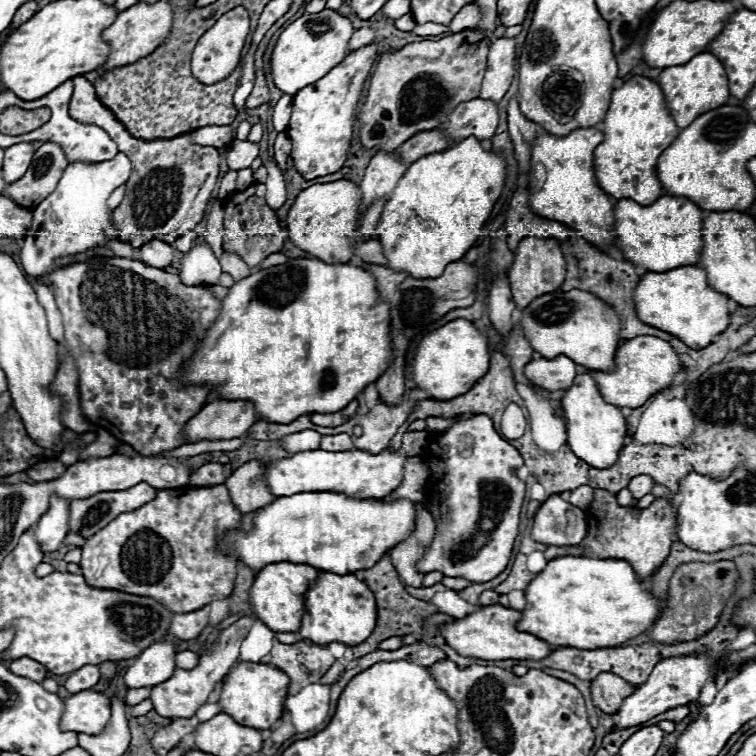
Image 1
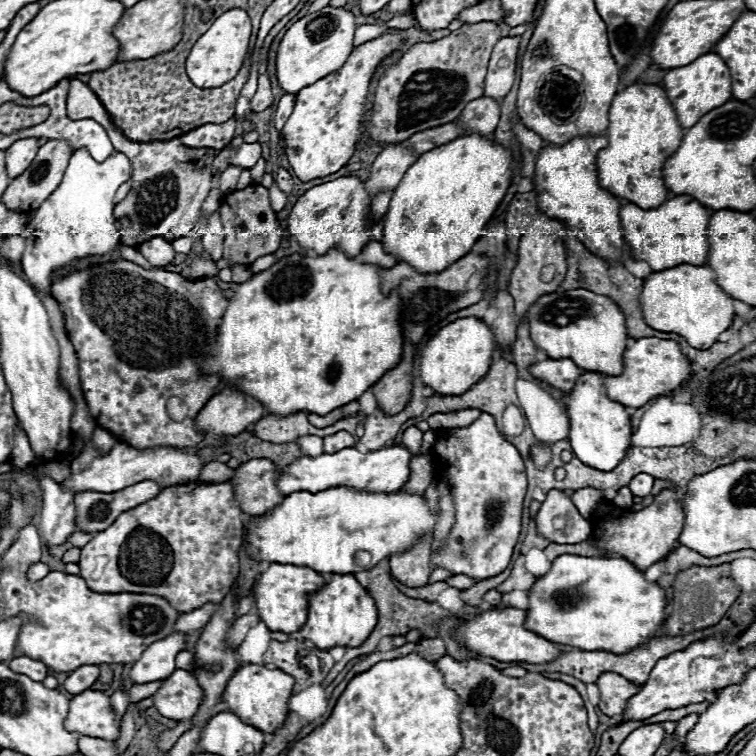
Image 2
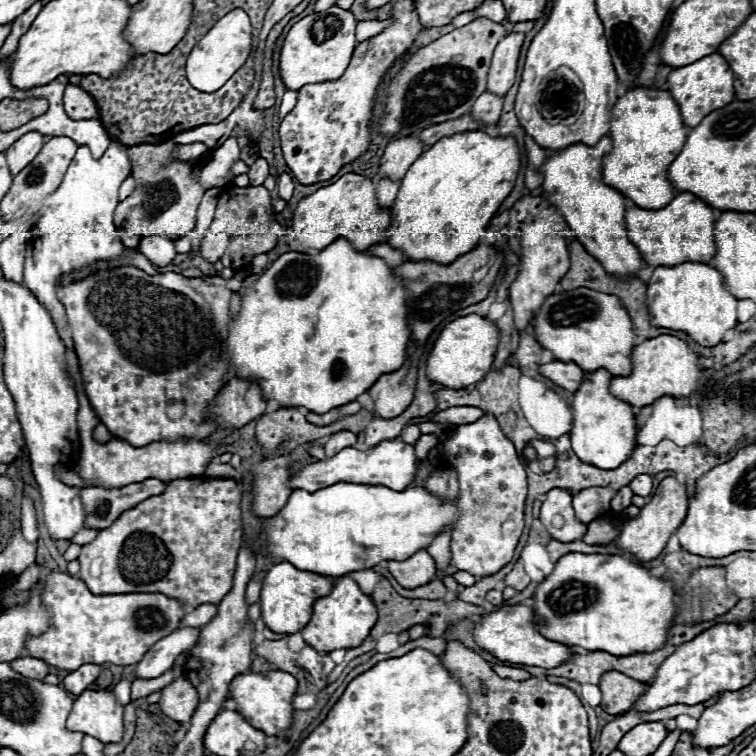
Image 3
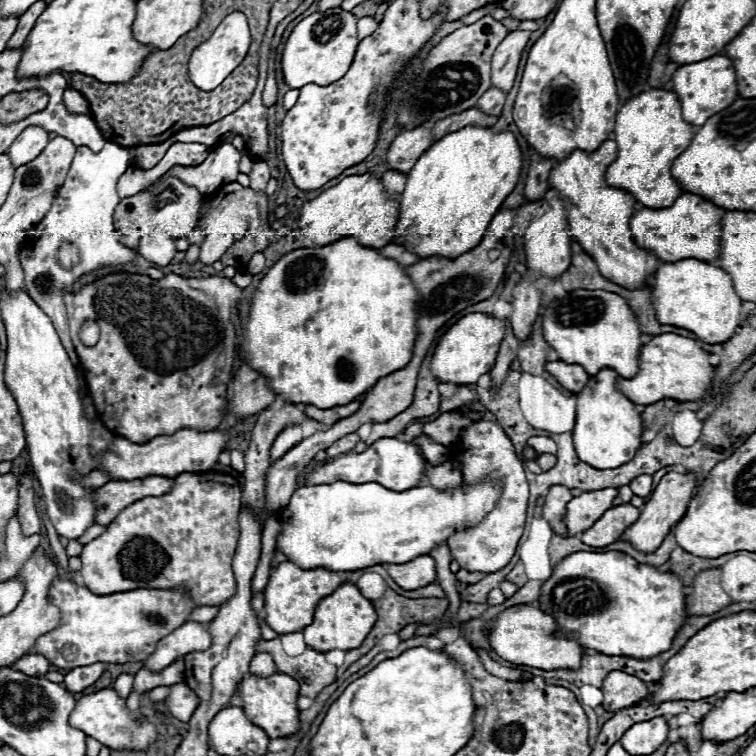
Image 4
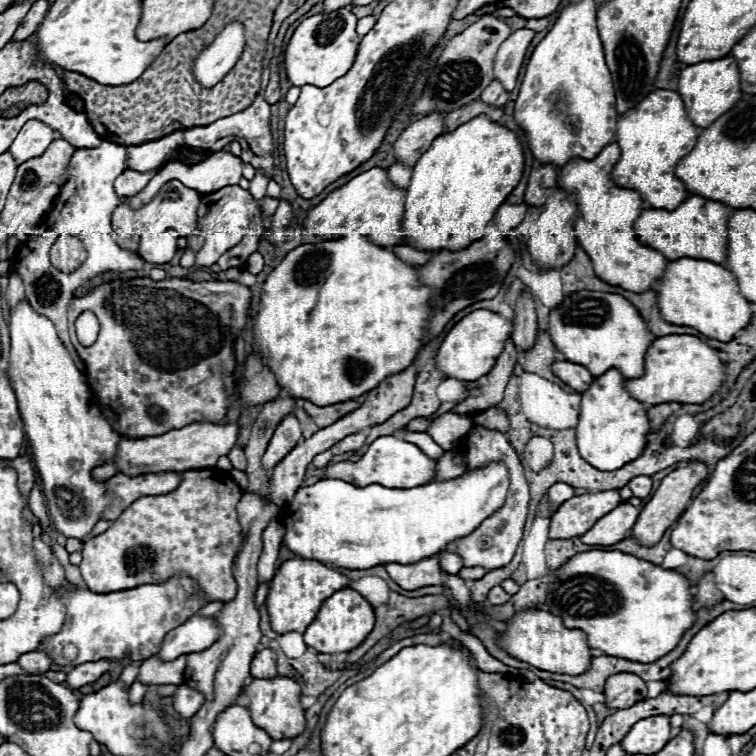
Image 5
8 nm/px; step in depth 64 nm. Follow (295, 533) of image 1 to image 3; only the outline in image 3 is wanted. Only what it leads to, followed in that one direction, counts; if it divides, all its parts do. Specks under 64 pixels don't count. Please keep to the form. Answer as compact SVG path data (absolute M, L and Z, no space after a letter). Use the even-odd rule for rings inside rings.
M336 482L316 492L294 490L288 498L288 504L276 516L268 518L262 524L260 550L268 556L276 556L294 564L298 570L320 572L326 576L344 576L348 572L372 568L384 560L410 558L414 550L426 550L430 542L442 532L442 528L454 526L458 518L460 518L458 500L454 500L452 504L444 502L442 498L430 494L422 486L396 492L384 486Z

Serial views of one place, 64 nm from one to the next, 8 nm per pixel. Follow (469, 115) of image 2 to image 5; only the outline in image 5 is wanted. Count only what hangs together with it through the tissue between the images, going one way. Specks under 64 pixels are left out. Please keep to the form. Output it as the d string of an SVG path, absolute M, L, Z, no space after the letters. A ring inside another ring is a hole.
M492 80L492 82L490 82L490 86L486 86L486 90L482 92L480 100L482 100L482 102L486 102L486 104L492 104L492 106L504 106L504 104L506 104L506 100L508 100L508 92L504 90L502 82Z

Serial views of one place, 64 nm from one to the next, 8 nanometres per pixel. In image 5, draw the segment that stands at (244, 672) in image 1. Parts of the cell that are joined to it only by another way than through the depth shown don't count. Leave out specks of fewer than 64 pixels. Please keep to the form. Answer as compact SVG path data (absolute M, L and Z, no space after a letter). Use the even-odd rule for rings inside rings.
M276 676L276 678L262 678L262 680L252 680L246 684L244 694L250 698L250 714L252 720L258 728L266 730L274 740L284 740L284 738L296 738L304 732L306 728L306 716L304 708L300 704L300 684L296 684L292 678Z

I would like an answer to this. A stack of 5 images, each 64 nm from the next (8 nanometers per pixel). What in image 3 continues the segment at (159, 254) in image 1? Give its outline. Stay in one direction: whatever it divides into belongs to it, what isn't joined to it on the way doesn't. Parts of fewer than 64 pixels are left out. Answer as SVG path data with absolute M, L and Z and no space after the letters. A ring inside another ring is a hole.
M152 234L152 236L146 236L142 238L142 242L138 244L138 250L156 266L168 266L174 256L176 256L176 250L174 250L174 240L170 238L164 238L160 234Z

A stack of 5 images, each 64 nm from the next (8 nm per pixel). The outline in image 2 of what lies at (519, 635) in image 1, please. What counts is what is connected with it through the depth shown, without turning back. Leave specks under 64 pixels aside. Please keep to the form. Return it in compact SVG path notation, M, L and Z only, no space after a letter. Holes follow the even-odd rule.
M520 608L486 610L486 612L478 614L476 618L466 620L458 628L458 640L470 652L492 656L500 662L528 662L528 664L554 662L554 658L558 658L558 654L562 654L560 646L554 642L548 642L546 638L542 638L530 630L526 630L524 620L526 620L526 610L520 610Z

